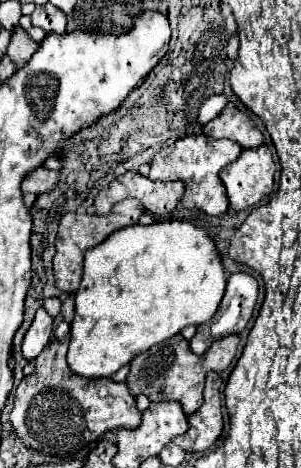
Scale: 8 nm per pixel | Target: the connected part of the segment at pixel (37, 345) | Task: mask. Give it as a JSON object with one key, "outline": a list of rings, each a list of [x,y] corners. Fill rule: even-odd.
{"outline":[[[39,308],[31,328],[23,338],[23,350],[21,350],[23,358],[35,360],[43,352],[43,348],[49,344],[51,332],[53,332],[53,318],[45,312],[45,308]]]}

